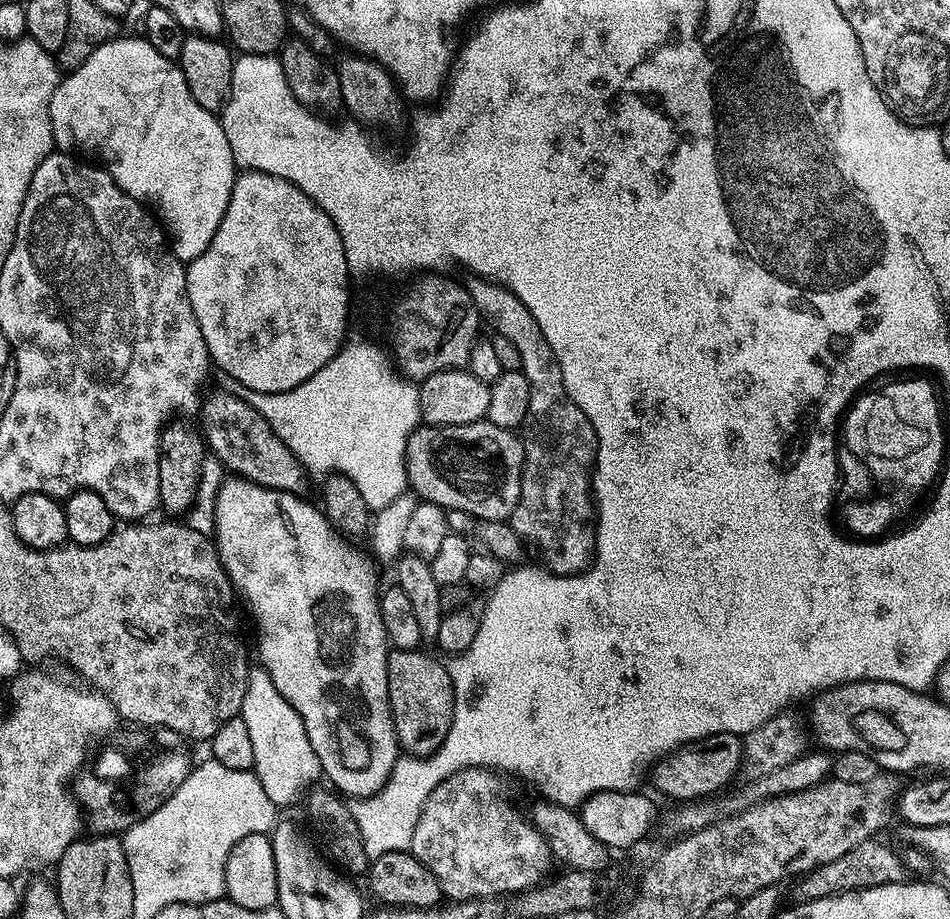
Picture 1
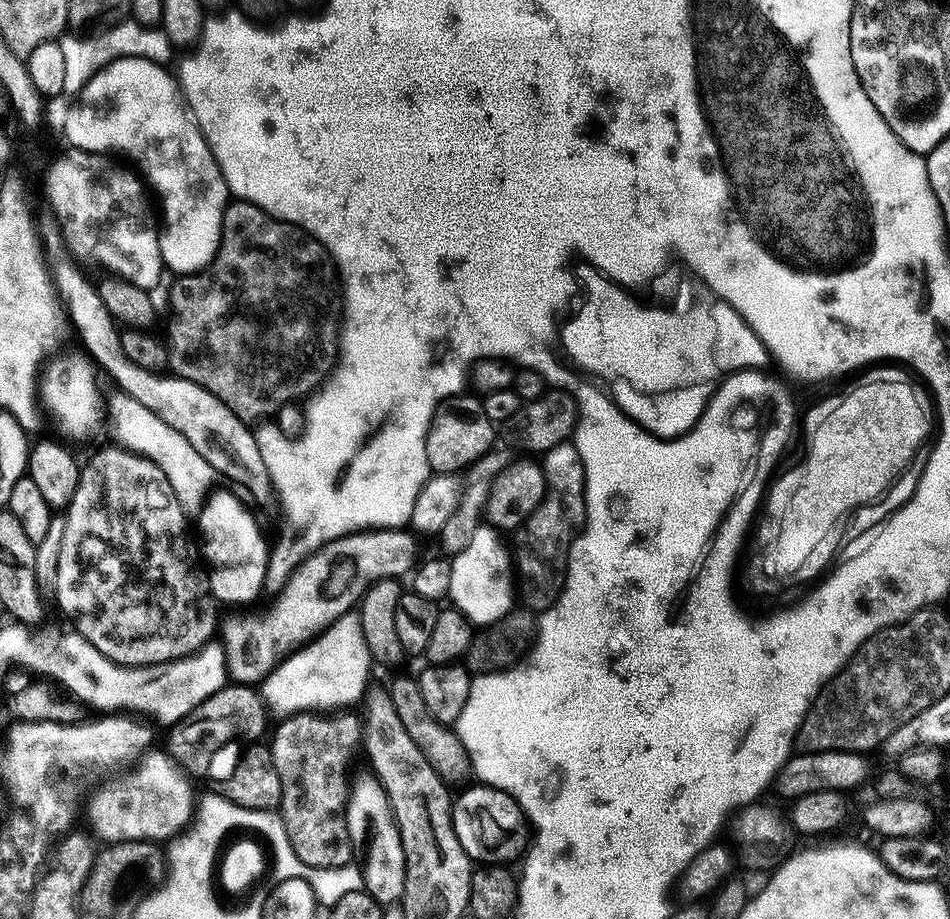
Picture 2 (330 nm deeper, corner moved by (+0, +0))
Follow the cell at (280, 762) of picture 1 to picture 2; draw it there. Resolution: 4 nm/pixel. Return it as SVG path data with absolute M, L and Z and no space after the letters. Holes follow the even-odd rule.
M321 634L291 656L285 656L273 672L264 677L258 691L267 711L277 712L280 718L332 710L335 704L359 705L370 684L368 664L368 647L362 640L336 642L332 634Z

